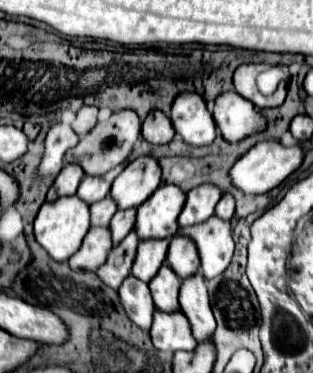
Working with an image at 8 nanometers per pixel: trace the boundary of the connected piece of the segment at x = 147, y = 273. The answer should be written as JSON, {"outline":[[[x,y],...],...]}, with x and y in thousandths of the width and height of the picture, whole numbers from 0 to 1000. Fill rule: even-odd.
{"outline":[[[466,641],[466,651],[447,651],[422,737],[473,759],[505,732],[518,700],[530,694],[530,673],[537,641]]]}

